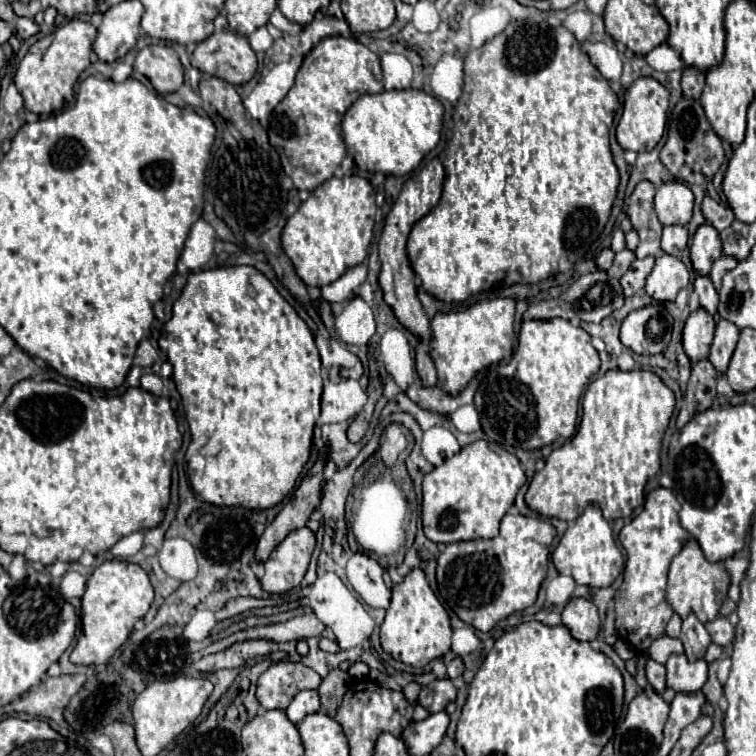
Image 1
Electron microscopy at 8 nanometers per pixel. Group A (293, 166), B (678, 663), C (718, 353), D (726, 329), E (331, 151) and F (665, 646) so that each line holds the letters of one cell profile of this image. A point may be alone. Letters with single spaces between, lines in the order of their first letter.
A E
B
C D
F

